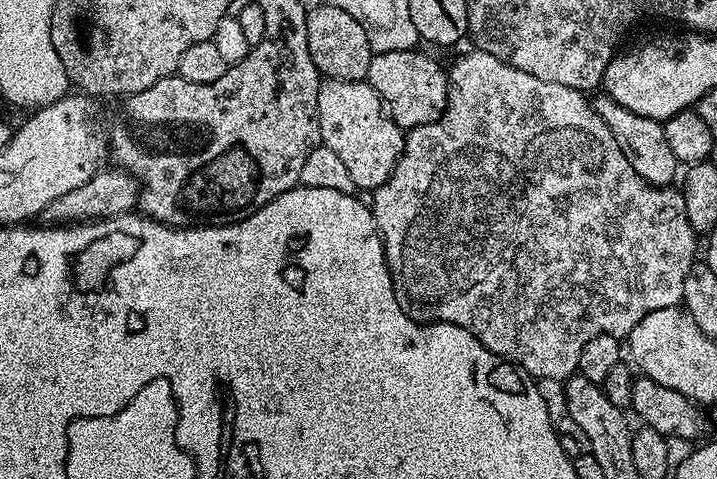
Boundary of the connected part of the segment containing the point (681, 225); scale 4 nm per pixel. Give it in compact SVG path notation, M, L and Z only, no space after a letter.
M471 51L466 53L465 56L458 57L453 62L452 68L450 64L447 69L448 104L444 108L444 113L434 122L407 129L404 149L390 174L390 178L386 182L382 182L382 186L378 186L371 193L372 216L376 219L376 228L380 231L380 237L384 243L384 253L394 286L394 294L398 298L398 306L402 306L402 310L409 318L416 321L417 324L453 324L458 326L462 330L474 334L474 338L478 338L478 342L482 342L482 346L486 346L486 350L498 354L503 360L516 364L523 372L527 372L537 381L559 380L564 382L567 381L568 377L577 375L582 358L582 346L586 346L586 342L590 342L590 338L598 338L598 334L627 338L634 330L634 326L638 326L638 322L642 322L642 318L646 318L646 314L650 314L654 310L675 308L681 303L686 276L690 274L692 265L697 263L698 260L698 256L696 256L698 234L691 228L690 221L686 216L681 189L676 186L648 184L646 178L642 178L642 174L638 174L638 170L634 170L634 166L630 166L630 162L626 162L626 158L622 154L622 146L618 146L618 142L614 142L614 134L610 134L610 126L606 126L606 122L602 122L602 118L595 110L593 101L585 93L574 90L570 86L558 86L558 82L542 82L542 78L534 78L534 74L526 74L526 70L518 70L489 52Z

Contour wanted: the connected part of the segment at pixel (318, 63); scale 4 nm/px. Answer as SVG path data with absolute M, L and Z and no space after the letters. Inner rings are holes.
M326 2L311 5L306 18L306 46L310 46L310 58L321 77L367 81L374 55L370 38L366 38L366 30L362 30L358 18L350 18L346 10L338 10L338 6L330 6Z

